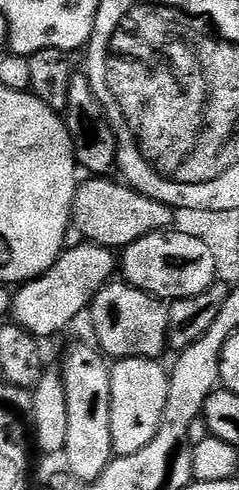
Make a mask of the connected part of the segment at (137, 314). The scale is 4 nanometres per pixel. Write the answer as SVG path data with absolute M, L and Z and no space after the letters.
M114 279L103 286L99 295L95 295L92 305L89 306L87 317L93 320L93 333L98 341L96 344L106 358L152 357L157 359L162 356L161 352L166 352L169 343L169 305L157 297L126 285L124 280Z

